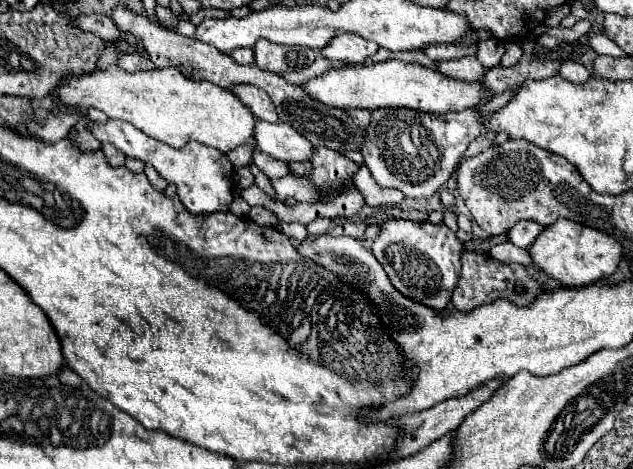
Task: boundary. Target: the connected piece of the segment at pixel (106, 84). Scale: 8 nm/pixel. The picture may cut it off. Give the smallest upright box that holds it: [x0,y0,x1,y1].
[54,67,256,155]

